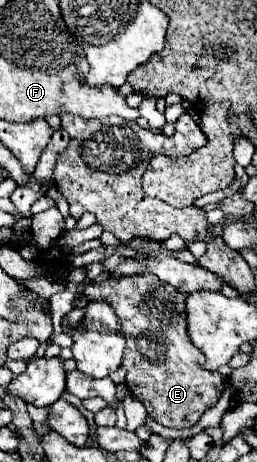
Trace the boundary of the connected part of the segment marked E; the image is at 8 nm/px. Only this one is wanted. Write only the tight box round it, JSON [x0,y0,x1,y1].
[84,272,224,428]

